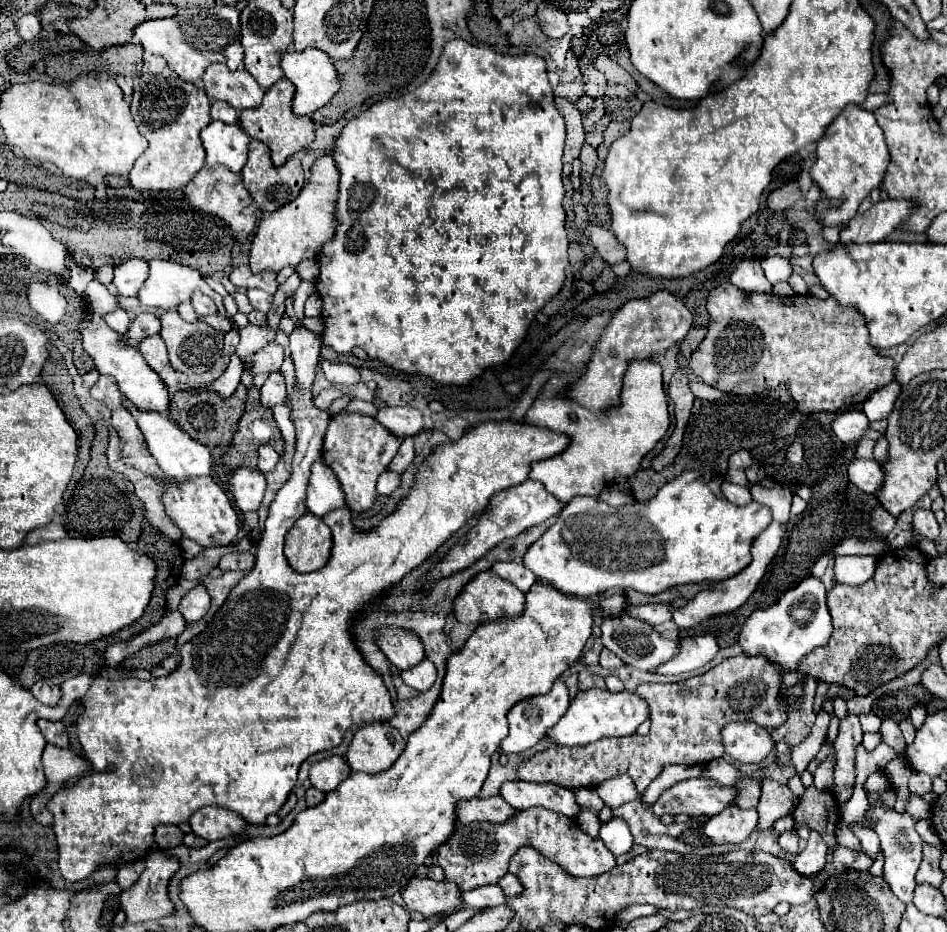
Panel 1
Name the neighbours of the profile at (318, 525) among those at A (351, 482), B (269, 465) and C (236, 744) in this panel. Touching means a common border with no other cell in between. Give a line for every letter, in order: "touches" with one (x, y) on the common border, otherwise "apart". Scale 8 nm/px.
A: apart
B: apart
C: touches (284, 547)

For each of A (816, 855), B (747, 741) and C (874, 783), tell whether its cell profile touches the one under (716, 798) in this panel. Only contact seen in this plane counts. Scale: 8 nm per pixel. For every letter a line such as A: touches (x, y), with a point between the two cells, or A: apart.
A: apart
B: apart
C: apart

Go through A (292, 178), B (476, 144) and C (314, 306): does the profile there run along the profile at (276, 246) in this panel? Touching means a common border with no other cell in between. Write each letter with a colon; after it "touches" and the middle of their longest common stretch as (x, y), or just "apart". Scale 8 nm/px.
A: touches (288, 202)
B: touches (334, 204)
C: apart

